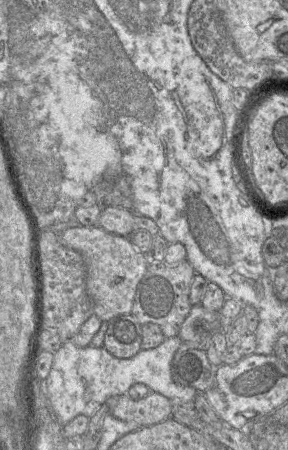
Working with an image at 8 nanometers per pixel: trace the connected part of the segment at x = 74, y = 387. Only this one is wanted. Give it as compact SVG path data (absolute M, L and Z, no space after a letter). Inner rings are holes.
M178 336L166 338L156 348L141 349L132 358L122 359L114 357L104 347L79 347L72 343L64 343L54 353L51 370L45 379L50 404L62 425L77 415L90 418L107 398L127 394L128 389L137 383L145 384L150 392L170 399L172 405L192 404L198 391L193 387L175 383L171 376L171 362L181 344Z

